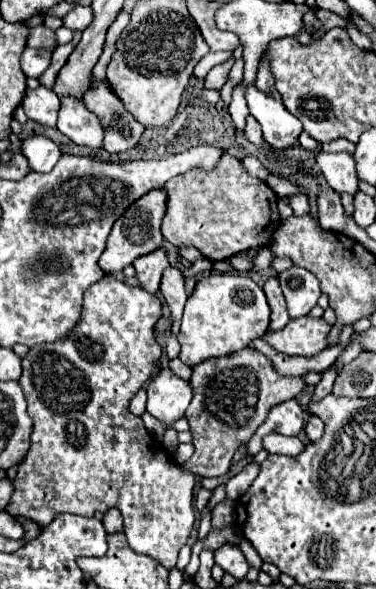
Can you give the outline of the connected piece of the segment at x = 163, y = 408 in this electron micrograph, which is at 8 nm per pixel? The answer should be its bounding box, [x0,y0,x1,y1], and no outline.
[147,370,191,446]

